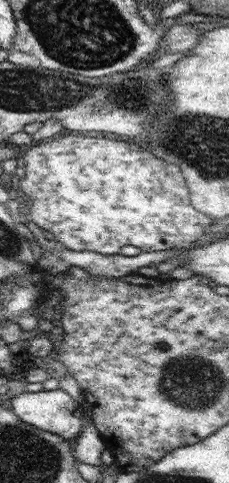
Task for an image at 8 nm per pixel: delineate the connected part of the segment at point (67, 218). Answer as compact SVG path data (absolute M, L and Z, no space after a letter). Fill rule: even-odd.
M65 132L51 140L23 148L20 158L26 162L25 178L21 178L20 182L29 203L27 217L53 234L58 245L69 250L119 254L123 246L131 245L151 252L189 246L207 234L201 226L210 221L190 203L190 192L181 168L163 162L155 154L141 150L137 144Z

